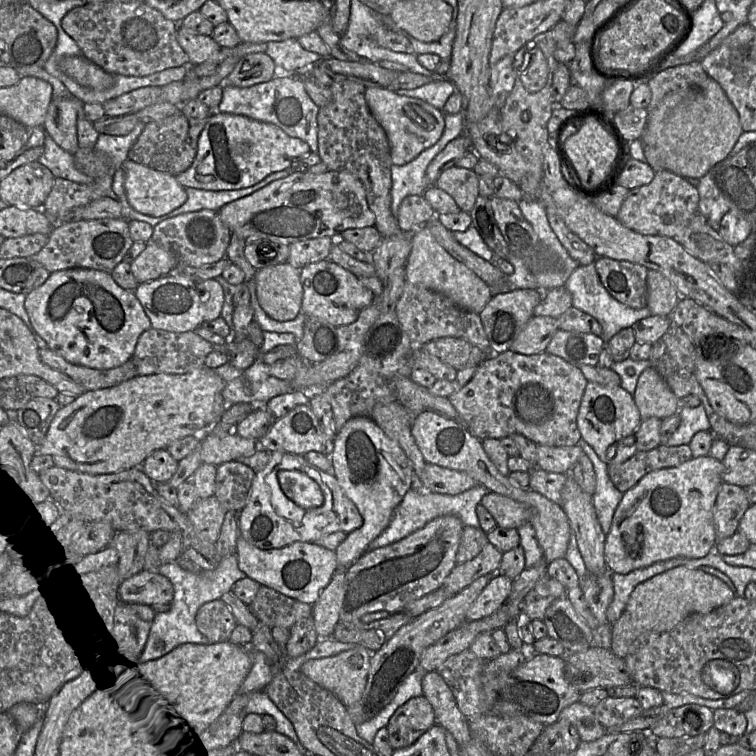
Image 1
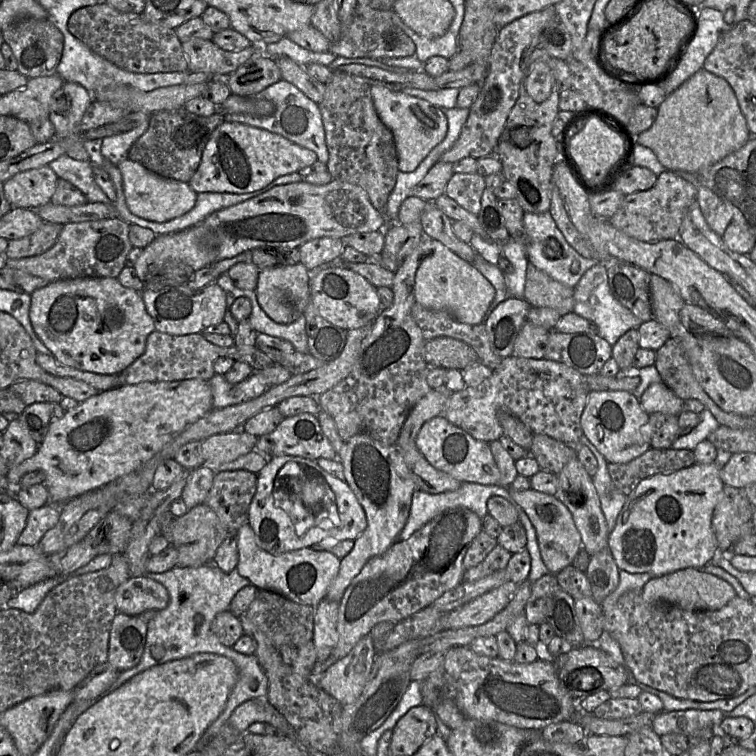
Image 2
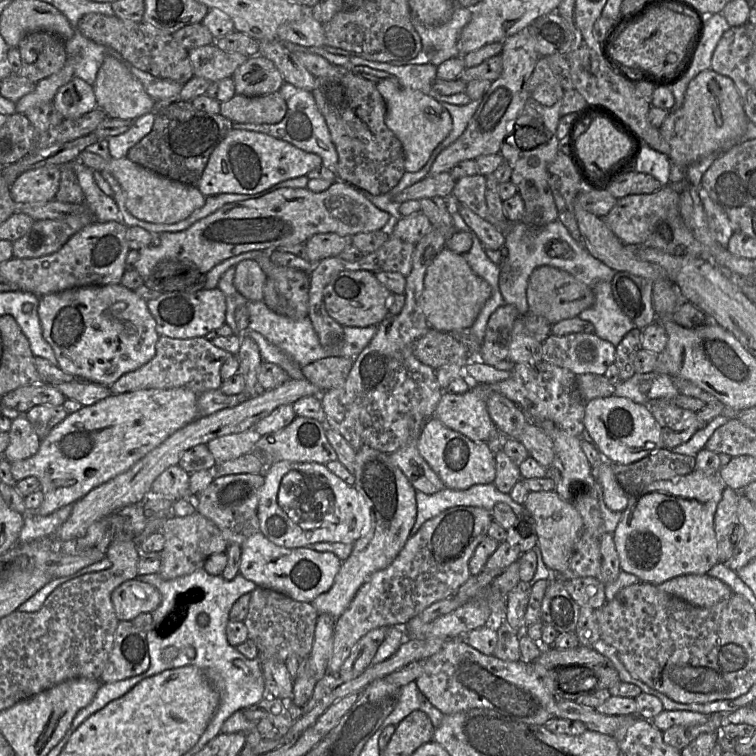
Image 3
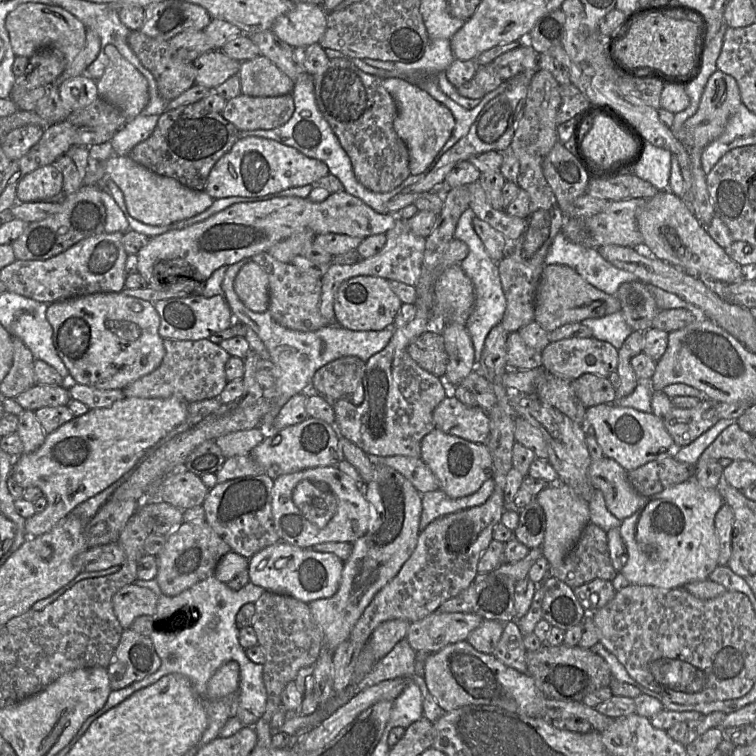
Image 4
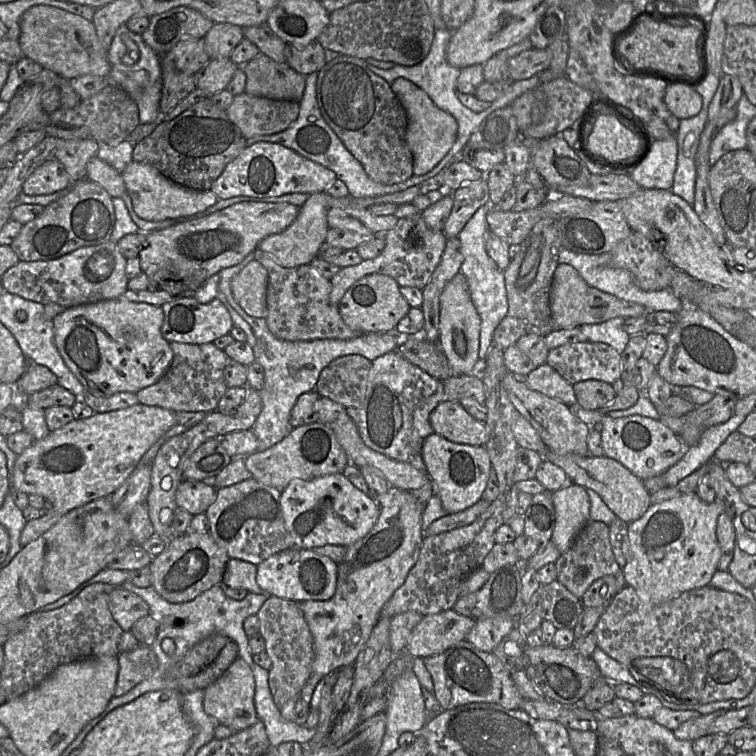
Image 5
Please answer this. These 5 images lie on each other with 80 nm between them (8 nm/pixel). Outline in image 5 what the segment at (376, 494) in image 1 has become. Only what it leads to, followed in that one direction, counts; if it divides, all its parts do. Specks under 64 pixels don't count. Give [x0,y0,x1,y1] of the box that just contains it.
[299,487,423,678]

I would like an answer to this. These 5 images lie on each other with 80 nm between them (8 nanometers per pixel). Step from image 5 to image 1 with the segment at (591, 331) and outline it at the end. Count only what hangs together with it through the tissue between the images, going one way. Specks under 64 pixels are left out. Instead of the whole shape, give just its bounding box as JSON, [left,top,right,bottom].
[564,263,651,343]

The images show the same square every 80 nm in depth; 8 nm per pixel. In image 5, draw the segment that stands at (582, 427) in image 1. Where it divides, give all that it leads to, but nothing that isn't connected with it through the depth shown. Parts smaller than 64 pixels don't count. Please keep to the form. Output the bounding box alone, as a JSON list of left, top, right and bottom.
[571,409,688,480]

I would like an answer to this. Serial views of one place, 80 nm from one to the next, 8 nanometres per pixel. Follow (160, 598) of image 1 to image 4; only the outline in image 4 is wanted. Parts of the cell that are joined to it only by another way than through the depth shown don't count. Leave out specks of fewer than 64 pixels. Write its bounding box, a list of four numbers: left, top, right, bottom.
[112,583,158,629]

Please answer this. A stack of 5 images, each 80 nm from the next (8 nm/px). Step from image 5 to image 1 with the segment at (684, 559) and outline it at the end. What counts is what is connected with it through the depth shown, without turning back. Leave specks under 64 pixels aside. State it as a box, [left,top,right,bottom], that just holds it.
[604,456,723,573]

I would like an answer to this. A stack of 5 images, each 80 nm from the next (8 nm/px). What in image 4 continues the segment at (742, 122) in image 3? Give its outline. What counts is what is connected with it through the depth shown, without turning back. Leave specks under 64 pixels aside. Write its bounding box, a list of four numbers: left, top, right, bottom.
[676,70,742,150]

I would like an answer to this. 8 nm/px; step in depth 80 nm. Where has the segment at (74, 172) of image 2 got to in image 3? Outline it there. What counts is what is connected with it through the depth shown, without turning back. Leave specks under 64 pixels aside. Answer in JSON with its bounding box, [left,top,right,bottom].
[65,159,123,222]

